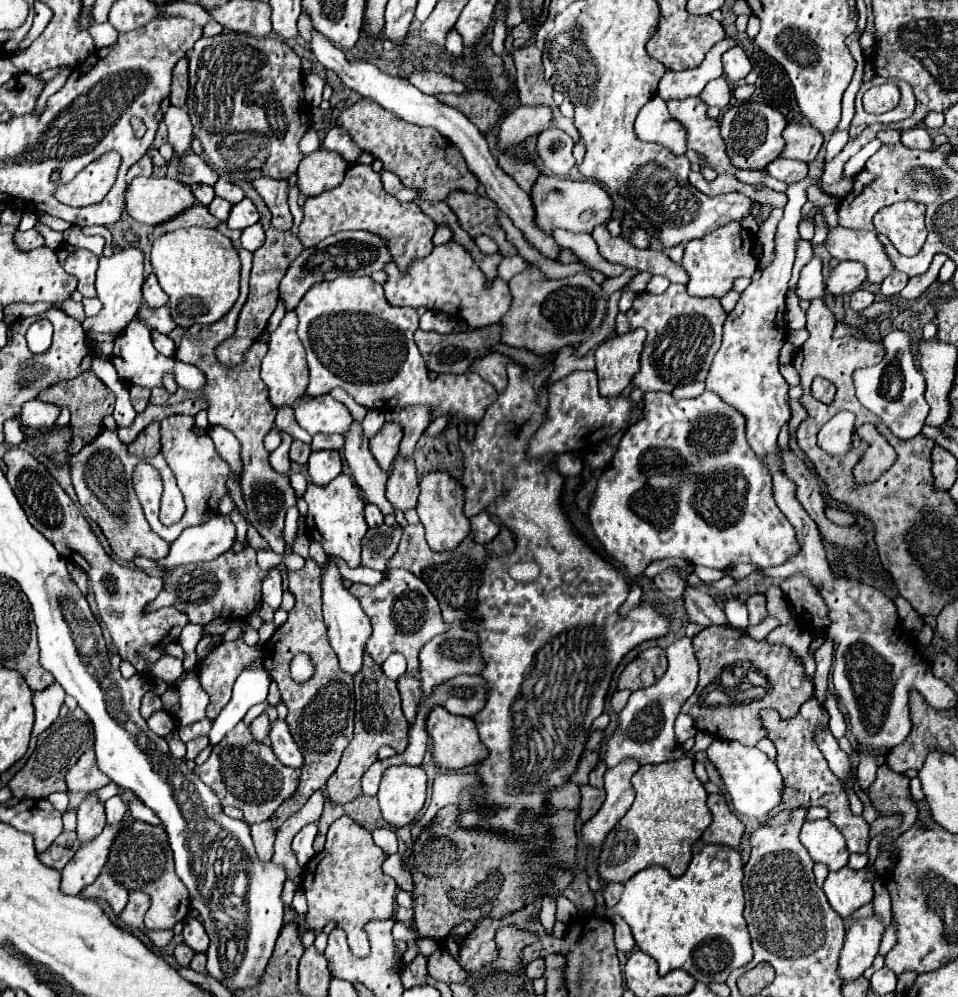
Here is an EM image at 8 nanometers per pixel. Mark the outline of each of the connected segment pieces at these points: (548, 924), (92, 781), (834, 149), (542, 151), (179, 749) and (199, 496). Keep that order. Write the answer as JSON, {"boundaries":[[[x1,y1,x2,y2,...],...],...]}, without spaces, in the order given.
{"boundaries":[[[543,897,539,918,549,934,553,934,556,921,556,900,551,897]],[[88,750,70,768,70,772,66,776,66,784,68,784,70,792,92,792,92,790,98,790,98,788,110,784,110,778,98,770,94,750]],[[846,128,846,130,836,130,836,132,832,134,832,138,828,140,828,144,826,144,826,160,832,160,832,158,846,146,848,140,850,140,848,128]],[[558,128,546,130,538,136,538,154,544,166,556,176,568,176,570,168,574,166,572,148,574,148,572,138]],[[177,730,168,734,165,739,168,743,170,754,172,754,172,756,179,759,186,756,186,745,181,741]],[[170,416,164,418,162,422,162,450,164,450,164,458,168,462,168,466,174,470,174,476,178,480,178,488,184,494,184,502,186,502,186,514,184,518,174,524,174,526,164,526,162,522,154,522,150,524,152,530,164,538,166,542,174,542,180,532,188,526,196,526,202,524,204,520,208,520,208,516,216,516,218,514,218,500,226,494,226,480,230,474,230,466,228,462,216,452,212,438,208,436,198,436,194,432,196,424,194,424,194,416]]]}

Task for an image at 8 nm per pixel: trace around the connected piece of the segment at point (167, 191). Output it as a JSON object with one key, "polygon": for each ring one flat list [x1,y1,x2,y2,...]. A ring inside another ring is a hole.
{"polygon":[[156,176,136,178,126,190,126,212,134,220,148,224,148,226,156,226,156,224,164,224,164,222,172,220,174,216,188,210,194,202,196,202,196,198,192,196,188,186,184,186,176,180,168,180,168,178,164,178,164,180,160,180]]}

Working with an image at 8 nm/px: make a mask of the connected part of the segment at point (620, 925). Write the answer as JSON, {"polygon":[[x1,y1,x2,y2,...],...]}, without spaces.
{"polygon":[[612,916,610,924,614,926,614,942,616,942,616,948,620,952,632,952,636,942,634,942,634,936,630,932,630,926,624,922,622,916]]}

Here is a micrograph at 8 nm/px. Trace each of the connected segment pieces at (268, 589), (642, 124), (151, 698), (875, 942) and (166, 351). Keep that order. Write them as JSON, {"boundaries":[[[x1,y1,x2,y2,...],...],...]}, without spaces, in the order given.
{"boundaries":[[[275,568,268,570,264,582,262,582,262,600,272,606,272,610,278,610,282,602,282,577,280,572]],[[658,94,640,110,636,118,636,136,644,142,664,144,678,156,686,152,686,130,670,116,666,102]],[[148,692,148,694,144,696,144,700,142,700,140,712,142,712,142,716,148,720,154,712,158,712,158,710,162,710,162,708,164,708,164,706,162,706,162,700,160,700,156,694]],[[878,916,852,920,846,930,846,942,840,954,838,974,842,980,856,980,876,958,886,926]],[[152,330,152,344,154,344,154,348,156,348,160,354,164,354,164,356,168,356,168,358,174,358,174,356,176,356,174,342,172,342,166,334,160,334,160,332]]]}

